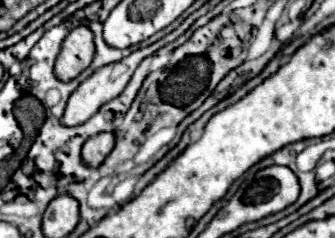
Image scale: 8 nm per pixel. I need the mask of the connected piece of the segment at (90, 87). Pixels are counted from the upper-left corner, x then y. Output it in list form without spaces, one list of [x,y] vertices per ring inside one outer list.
[[[168,35],[168,37],[164,37],[164,39],[160,39],[160,41],[152,43],[152,45],[148,45],[148,47],[144,47],[144,49],[136,49],[134,53],[130,53],[128,57],[124,57],[124,59],[118,61],[118,63],[110,63],[110,65],[100,67],[98,71],[94,71],[94,73],[92,73],[84,83],[80,83],[80,87],[70,95],[70,99],[68,99],[68,103],[66,103],[66,109],[64,109],[62,123],[64,123],[66,127],[76,127],[76,125],[86,123],[104,103],[116,99],[116,97],[124,91],[124,87],[128,85],[132,73],[136,71],[136,67],[140,65],[140,61],[142,61],[144,57],[154,55],[160,47],[164,47],[166,43],[170,43],[170,41],[174,41],[174,39],[176,39],[176,35]]]

